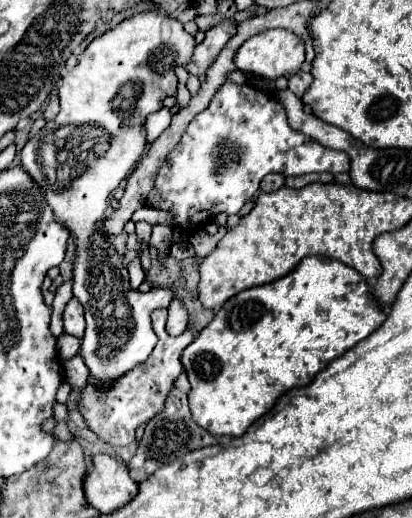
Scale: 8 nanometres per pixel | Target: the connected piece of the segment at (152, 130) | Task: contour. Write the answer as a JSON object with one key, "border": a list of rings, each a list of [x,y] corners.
{"border":[[[161,107],[161,111],[157,113],[151,113],[145,123],[145,129],[147,133],[147,142],[149,144],[155,141],[155,137],[159,137],[167,127],[169,127],[169,121],[171,121],[171,111],[167,107]]]}

